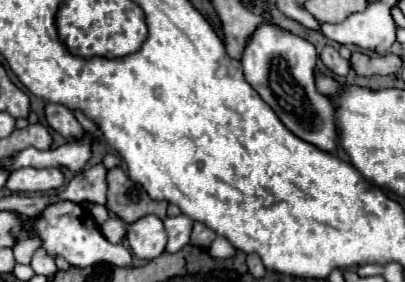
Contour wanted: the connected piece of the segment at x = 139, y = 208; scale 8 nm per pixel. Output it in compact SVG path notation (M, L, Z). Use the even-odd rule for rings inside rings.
M115 167L107 173L109 193L107 193L107 207L119 215L125 223L133 223L149 213L165 219L167 215L167 201L151 199L145 189L131 181L121 167Z

